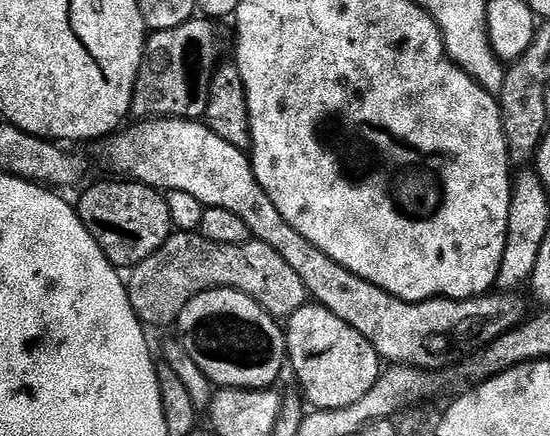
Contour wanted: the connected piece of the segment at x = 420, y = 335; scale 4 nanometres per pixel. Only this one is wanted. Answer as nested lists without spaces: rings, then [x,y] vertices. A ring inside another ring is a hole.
[[[142,120],[134,125],[134,128],[126,127],[118,131],[100,145],[101,160],[117,175],[114,177],[145,184],[148,188],[164,190],[166,193],[183,190],[183,194],[192,194],[199,198],[199,202],[206,208],[222,208],[231,210],[231,214],[239,214],[239,218],[247,222],[250,233],[276,250],[283,262],[287,262],[287,266],[291,266],[291,270],[299,274],[299,278],[305,284],[306,293],[316,303],[331,310],[331,314],[343,318],[347,326],[359,330],[359,334],[363,334],[363,338],[371,342],[382,361],[390,365],[406,364],[409,368],[449,370],[452,364],[457,364],[464,358],[465,352],[480,353],[491,342],[495,342],[526,319],[525,300],[517,296],[521,294],[516,291],[501,292],[496,294],[497,296],[486,294],[470,300],[424,300],[418,304],[408,304],[405,300],[395,298],[387,290],[339,266],[339,262],[332,260],[326,252],[316,248],[307,238],[303,238],[299,230],[289,225],[283,214],[275,210],[275,202],[271,202],[263,186],[259,186],[253,173],[252,159],[242,149],[231,146],[231,142],[223,142],[223,138],[211,131],[208,124],[201,120]]]

